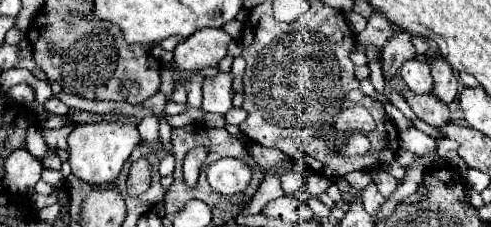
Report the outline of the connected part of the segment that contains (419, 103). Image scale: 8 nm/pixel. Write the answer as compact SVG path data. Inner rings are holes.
M407 91L405 99L407 99L409 107L413 109L413 113L421 121L425 121L433 127L441 127L443 123L451 123L449 107L443 101L439 101L435 95L415 95L415 93Z

